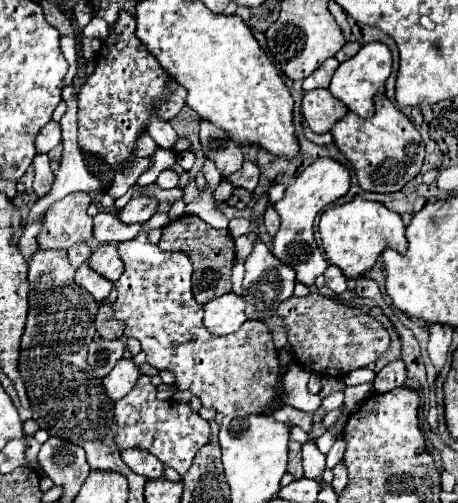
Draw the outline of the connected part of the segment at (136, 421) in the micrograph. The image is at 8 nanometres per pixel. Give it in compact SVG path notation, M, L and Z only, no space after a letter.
M141 376L141 380L133 386L133 390L115 404L115 420L119 424L119 432L115 442L119 450L123 448L143 448L155 454L165 466L175 468L181 476L189 470L195 452L209 442L211 428L209 422L203 420L189 404L169 400L159 402L155 396L155 386L149 376Z

